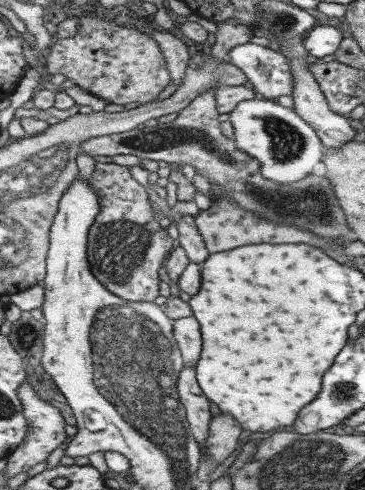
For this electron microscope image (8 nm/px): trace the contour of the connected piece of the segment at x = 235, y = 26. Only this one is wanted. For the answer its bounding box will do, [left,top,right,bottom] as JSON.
[211,19,252,63]

